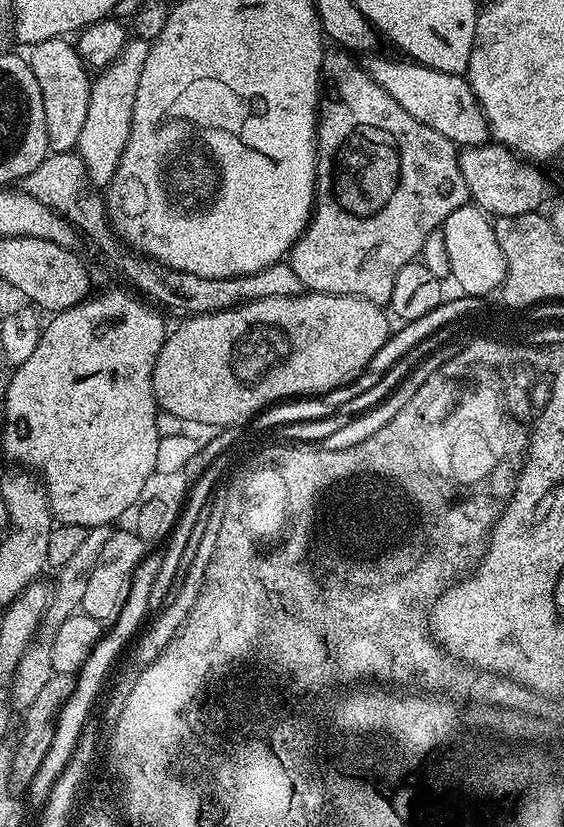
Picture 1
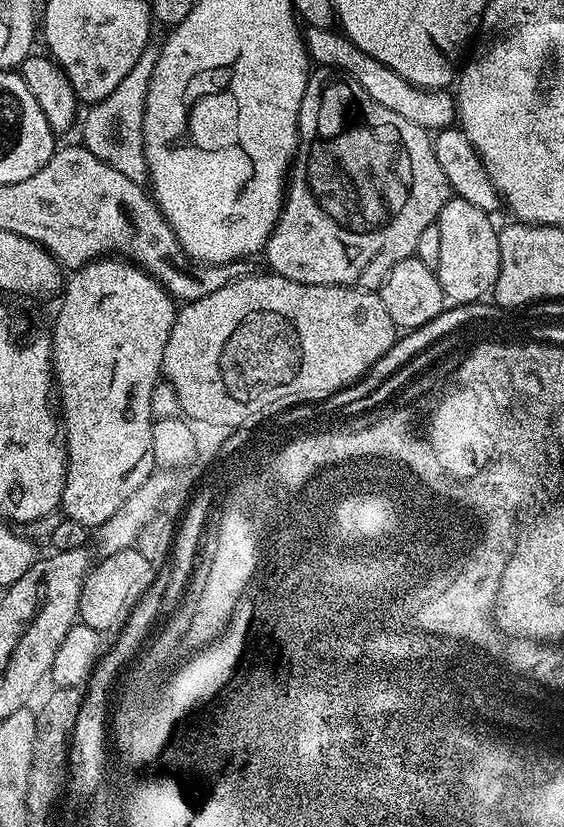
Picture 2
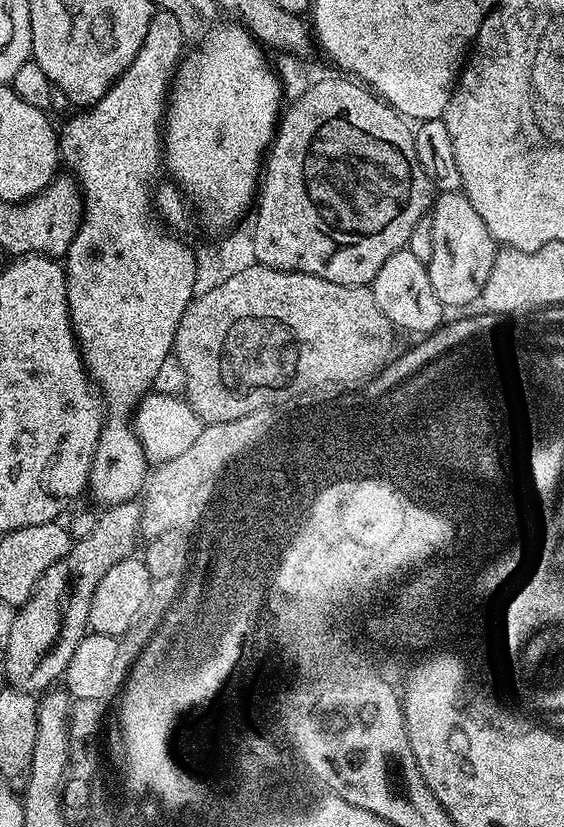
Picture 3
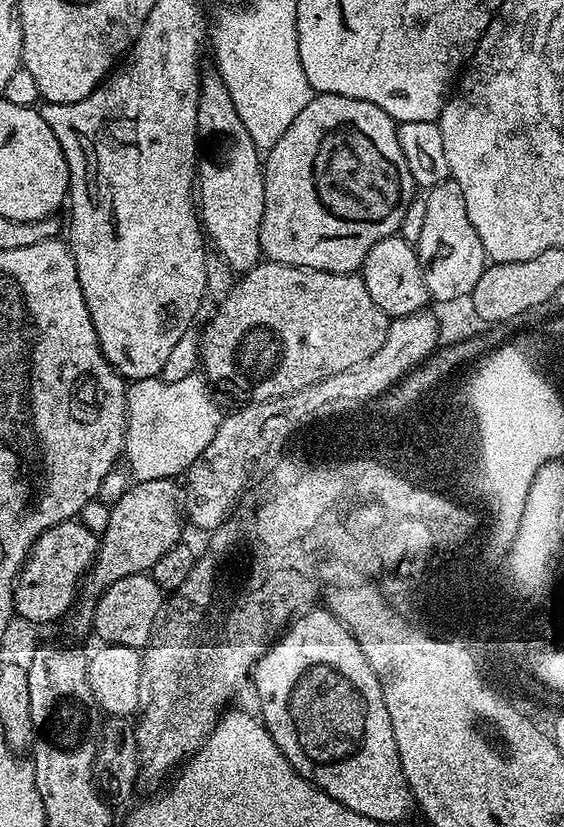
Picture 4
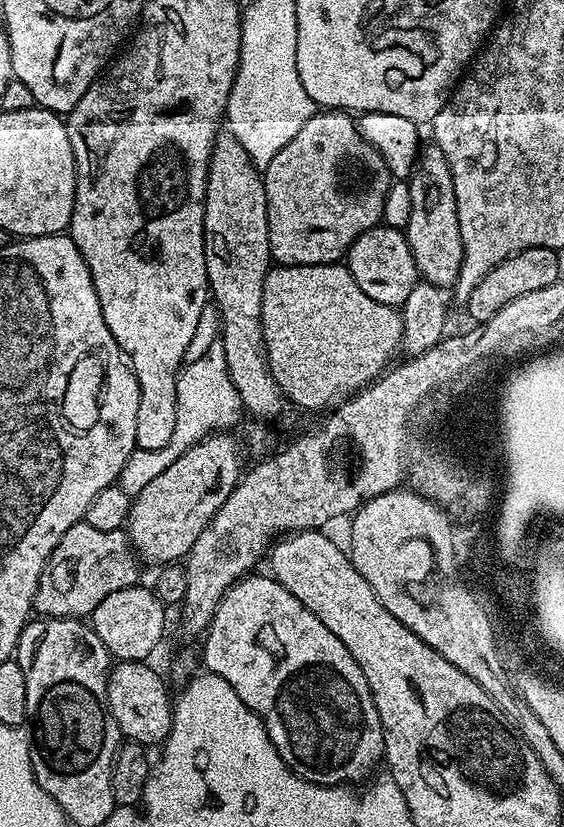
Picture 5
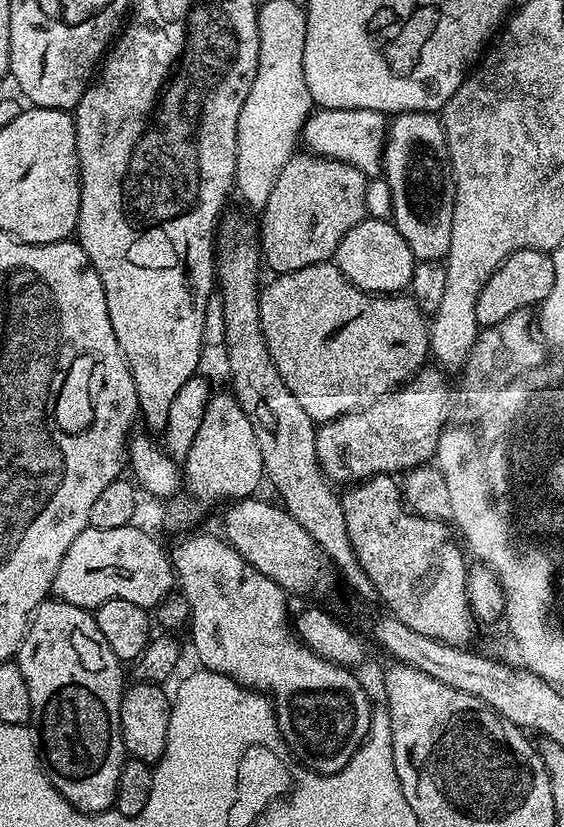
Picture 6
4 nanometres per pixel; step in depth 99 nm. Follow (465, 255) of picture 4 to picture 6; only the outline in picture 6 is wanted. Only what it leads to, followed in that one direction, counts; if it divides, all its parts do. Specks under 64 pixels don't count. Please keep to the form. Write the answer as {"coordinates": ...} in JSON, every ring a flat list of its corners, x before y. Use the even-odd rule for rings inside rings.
{"coordinates":[[430,112,393,115,388,125,388,138,384,142,382,176,388,181,390,194,394,194,391,221,398,234,406,238,406,246,410,246,412,255,417,261,443,261,450,250,456,193,443,119]]}

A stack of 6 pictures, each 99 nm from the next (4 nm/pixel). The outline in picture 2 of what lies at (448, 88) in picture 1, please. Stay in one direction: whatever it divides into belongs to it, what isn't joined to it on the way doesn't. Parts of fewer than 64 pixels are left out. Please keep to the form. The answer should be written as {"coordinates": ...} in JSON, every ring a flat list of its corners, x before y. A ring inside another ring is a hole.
{"coordinates":[[305,27,302,32,304,49,308,52,309,61,313,65,322,68,337,68,339,72,345,72,378,106,386,106,386,110,394,110,394,114,402,114,406,122,414,122,418,126,429,130,451,128,457,123,456,98,448,90,425,90,416,88,409,80,404,80,388,66,382,66,378,58,370,58,358,46,344,37,343,32,332,28,309,28]]}

